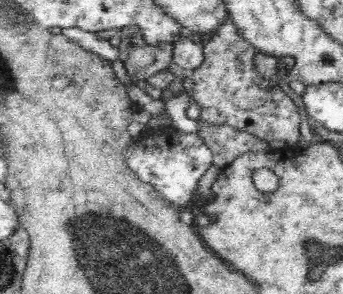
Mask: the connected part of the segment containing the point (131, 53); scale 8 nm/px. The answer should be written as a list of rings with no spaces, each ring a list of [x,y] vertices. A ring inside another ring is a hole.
[[[137,24],[124,26],[120,34],[119,59],[125,65],[127,76],[134,82],[146,81],[173,63],[174,42],[158,42],[156,46],[148,44]]]

